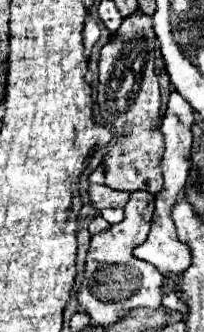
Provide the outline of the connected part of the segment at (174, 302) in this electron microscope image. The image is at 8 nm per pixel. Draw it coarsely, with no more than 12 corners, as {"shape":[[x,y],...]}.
{"shape":[[176,292],[162,294],[162,306],[186,316],[186,304]]}

